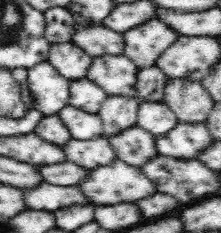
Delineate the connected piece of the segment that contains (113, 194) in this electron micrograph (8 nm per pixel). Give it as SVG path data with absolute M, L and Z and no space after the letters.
M113 161L111 165L89 171L77 187L95 205L117 205L157 193L153 181L149 181L137 167L123 161Z

